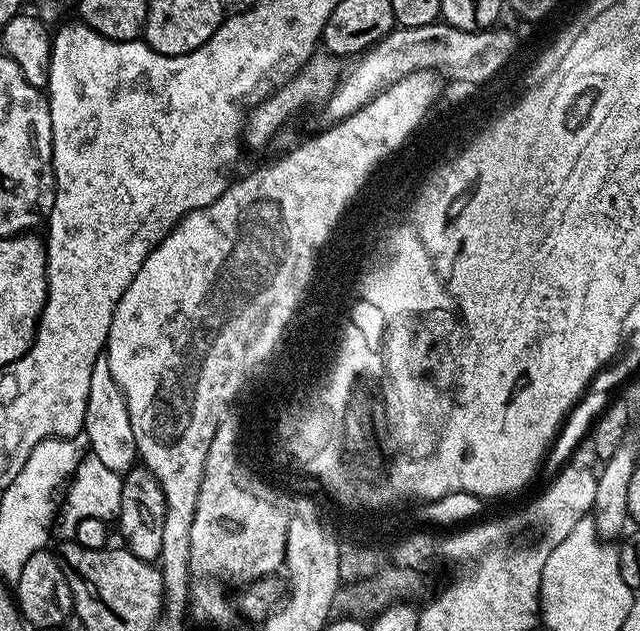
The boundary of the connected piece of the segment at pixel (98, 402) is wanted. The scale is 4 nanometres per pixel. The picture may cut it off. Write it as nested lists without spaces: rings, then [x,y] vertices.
[[[101,355],[94,363],[94,371],[90,375],[90,395],[86,403],[86,415],[82,430],[88,436],[88,447],[91,456],[102,459],[110,471],[126,474],[134,468],[138,461],[134,427],[130,427],[130,411],[126,407],[126,399],[114,381],[107,356]]]

